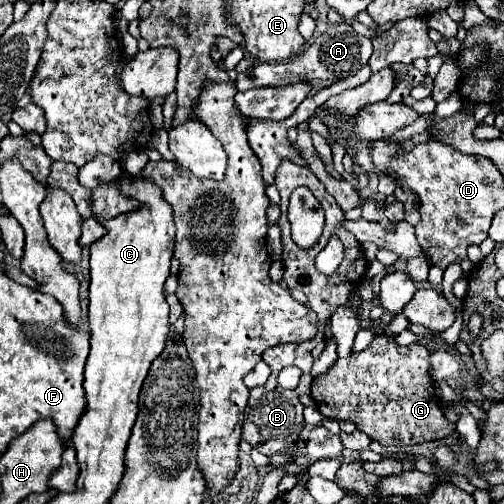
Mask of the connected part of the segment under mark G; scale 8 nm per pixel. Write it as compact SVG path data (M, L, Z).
M377 335L366 350L352 356L356 358L356 362L334 362L328 372L312 380L310 396L322 416L332 420L350 420L358 426L358 430L366 432L372 440L380 442L382 446L422 444L430 440L442 440L456 432L456 424L446 420L442 412L442 400L438 398L434 380L428 374L430 352L424 344L414 342L410 346L398 346L386 336Z

